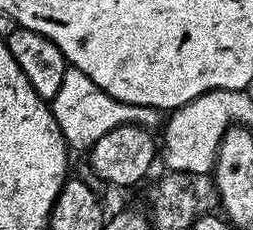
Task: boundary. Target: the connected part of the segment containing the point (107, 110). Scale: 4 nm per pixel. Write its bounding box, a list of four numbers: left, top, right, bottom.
[49,68,161,151]

